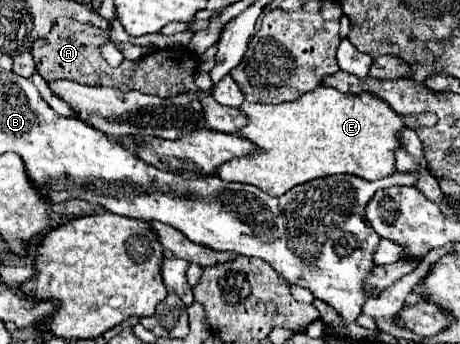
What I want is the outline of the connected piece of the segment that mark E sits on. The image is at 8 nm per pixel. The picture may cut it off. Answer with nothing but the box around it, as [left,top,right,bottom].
[217,86,405,196]

